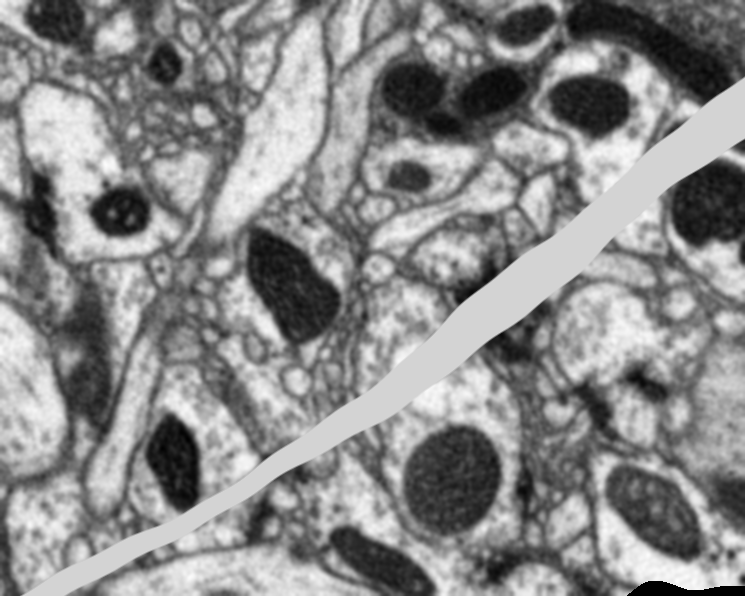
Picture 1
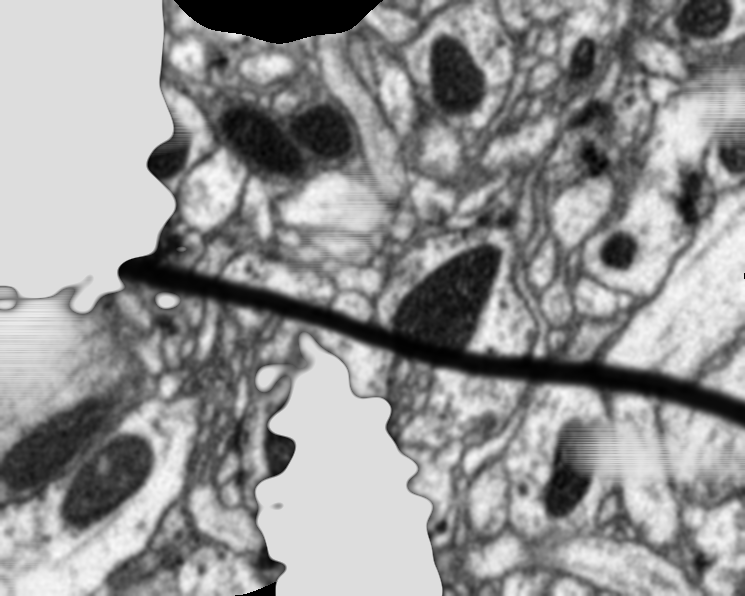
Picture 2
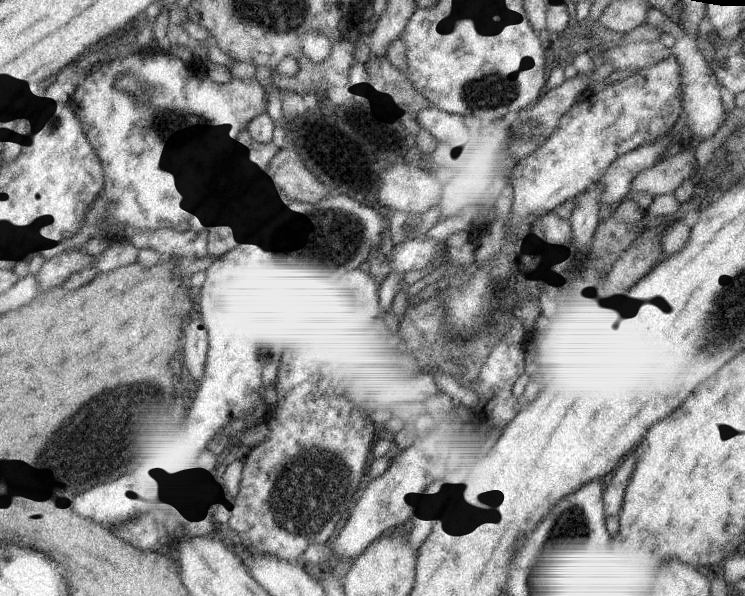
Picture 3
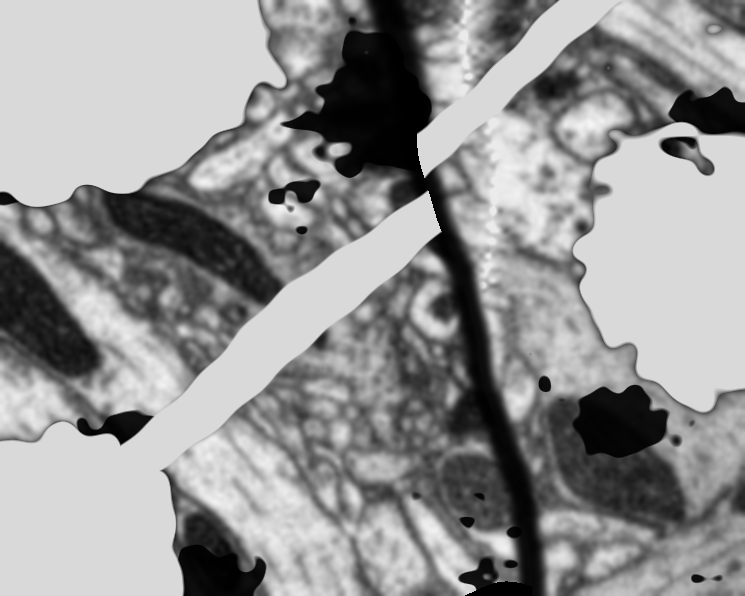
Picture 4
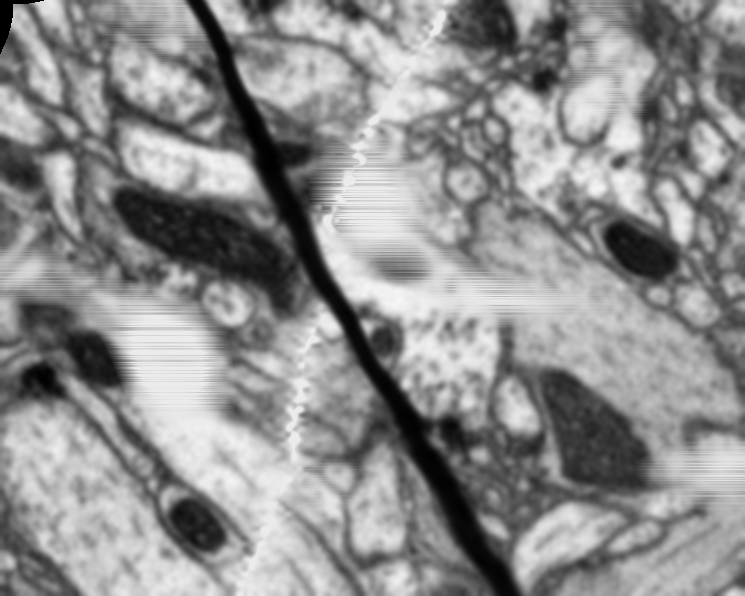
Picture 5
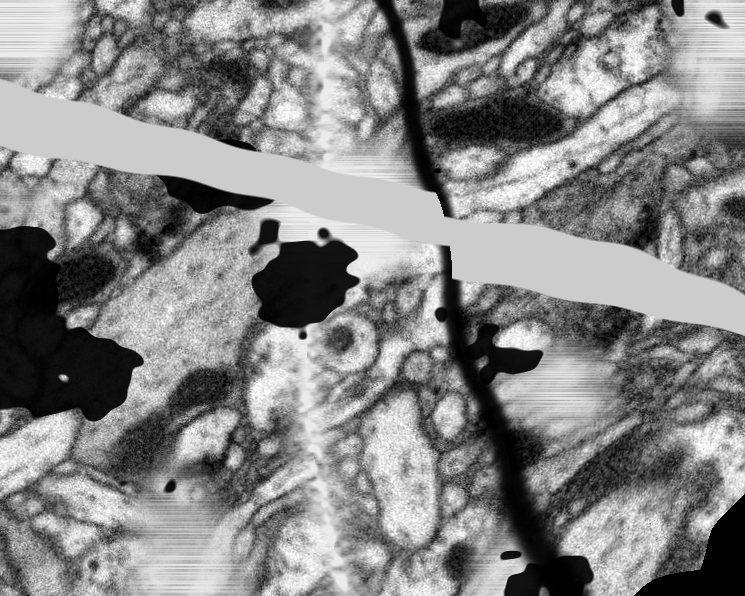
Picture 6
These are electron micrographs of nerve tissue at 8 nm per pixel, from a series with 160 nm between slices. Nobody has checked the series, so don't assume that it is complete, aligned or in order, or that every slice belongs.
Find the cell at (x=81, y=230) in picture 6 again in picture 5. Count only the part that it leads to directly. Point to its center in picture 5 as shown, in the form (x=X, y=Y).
(x=681, y=216)

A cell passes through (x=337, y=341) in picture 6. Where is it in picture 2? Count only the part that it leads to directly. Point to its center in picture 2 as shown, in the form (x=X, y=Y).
(x=349, y=309)

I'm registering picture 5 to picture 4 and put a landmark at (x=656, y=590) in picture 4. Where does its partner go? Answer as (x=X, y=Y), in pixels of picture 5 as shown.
(x=646, y=573)

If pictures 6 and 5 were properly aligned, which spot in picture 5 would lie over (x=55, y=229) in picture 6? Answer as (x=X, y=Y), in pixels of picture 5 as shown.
(x=683, y=215)

